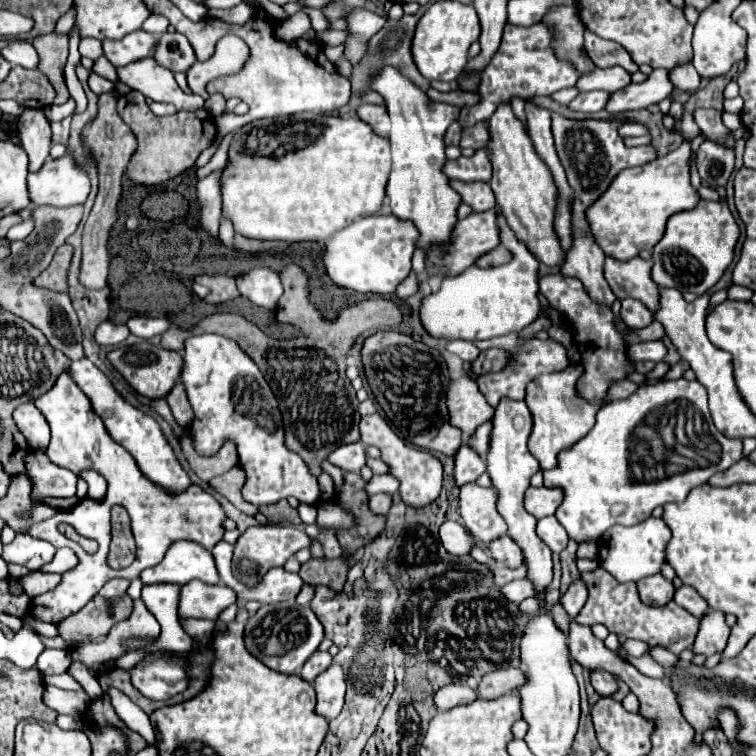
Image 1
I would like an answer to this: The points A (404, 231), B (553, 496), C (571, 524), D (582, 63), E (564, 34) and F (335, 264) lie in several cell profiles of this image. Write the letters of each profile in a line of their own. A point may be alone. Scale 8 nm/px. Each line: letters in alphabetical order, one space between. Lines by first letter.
A F
B
C
D E

